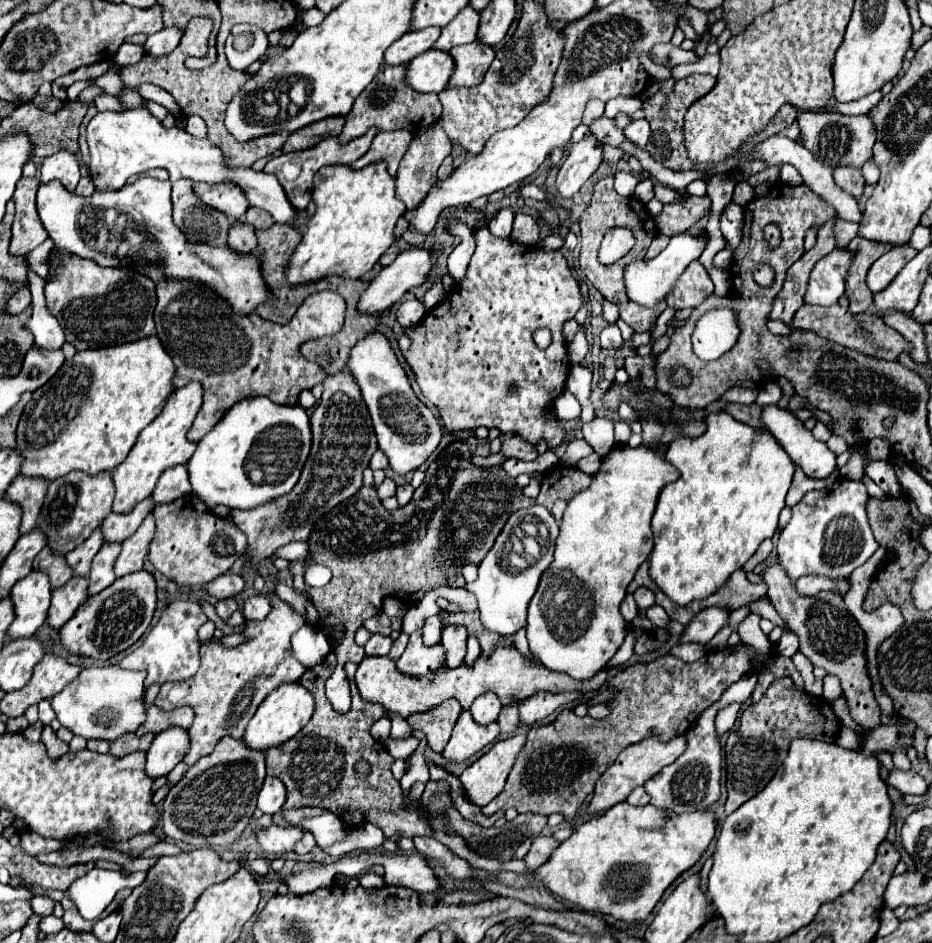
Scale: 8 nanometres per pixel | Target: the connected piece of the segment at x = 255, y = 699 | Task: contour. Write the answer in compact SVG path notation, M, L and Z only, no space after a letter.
M265 575L265 581L271 583L267 593L267 599L271 601L271 613L261 621L245 621L245 641L237 647L223 647L221 643L211 641L201 643L201 667L195 677L183 683L161 685L161 691L155 699L155 705L165 711L181 705L191 705L195 709L195 721L189 729L191 749L185 755L187 765L193 765L203 755L209 755L221 737L243 737L247 723L257 711L257 705L269 695L269 691L273 691L279 683L297 681L305 673L305 667L293 657L289 649L291 635L301 625L305 625L305 619L289 603L279 599L275 593L279 579L275 575Z

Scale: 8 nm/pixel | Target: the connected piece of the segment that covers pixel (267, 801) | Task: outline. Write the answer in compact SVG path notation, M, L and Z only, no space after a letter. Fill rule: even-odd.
M265 777L265 785L259 793L257 807L263 813L277 813L285 803L285 785L277 777Z

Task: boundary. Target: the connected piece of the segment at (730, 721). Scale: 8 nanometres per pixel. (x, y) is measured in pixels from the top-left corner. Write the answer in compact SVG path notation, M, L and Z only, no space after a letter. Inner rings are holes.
M733 703L731 707L723 707L719 713L717 713L717 723L715 723L715 729L717 729L717 737L725 735L733 725L735 725L735 719L739 715L739 709L741 705L739 703Z

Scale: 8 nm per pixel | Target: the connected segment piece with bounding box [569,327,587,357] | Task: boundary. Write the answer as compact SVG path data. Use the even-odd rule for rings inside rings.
M581 327L581 329L577 331L577 335L575 335L575 343L569 347L569 357L579 355L579 351L585 353L585 349L587 349L587 339L585 339L585 329Z

